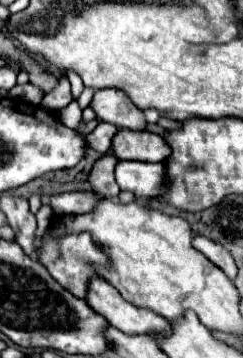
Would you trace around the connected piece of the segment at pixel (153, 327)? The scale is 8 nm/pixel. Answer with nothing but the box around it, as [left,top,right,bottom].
[85,278,171,336]

